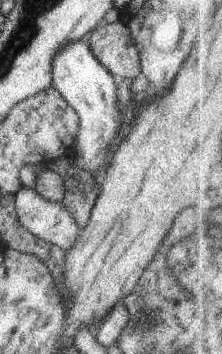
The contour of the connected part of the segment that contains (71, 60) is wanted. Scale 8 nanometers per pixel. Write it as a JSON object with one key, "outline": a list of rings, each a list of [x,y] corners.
{"outline":[[[74,40],[60,48],[53,57],[54,87],[79,116],[79,129],[70,156],[78,168],[98,174],[108,160],[108,148],[123,132],[127,120],[122,120],[122,112],[116,100],[118,79],[113,77],[83,40]]]}

